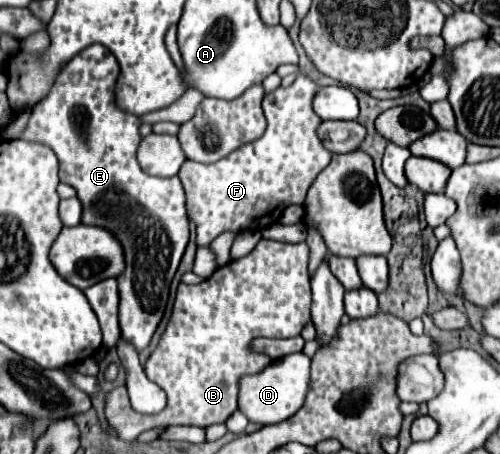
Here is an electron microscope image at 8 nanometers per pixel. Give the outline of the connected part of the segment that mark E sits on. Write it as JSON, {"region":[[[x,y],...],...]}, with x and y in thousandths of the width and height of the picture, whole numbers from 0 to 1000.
{"region":[[[188,97],[152,119],[136,141],[124,145],[100,203],[68,233],[60,269],[40,304],[100,322],[120,357],[120,401],[152,414],[156,436],[168,454],[164,493],[204,498],[244,533],[252,595],[236,608],[240,639],[240,727],[244,749],[260,753],[276,775],[288,771],[332,683],[340,621],[356,595],[364,559],[376,537],[376,476],[372,476],[372,427],[360,392],[312,392],[292,383],[276,352],[272,330],[284,313],[280,273],[284,264],[232,229],[232,172],[236,137],[208,101]]]}

